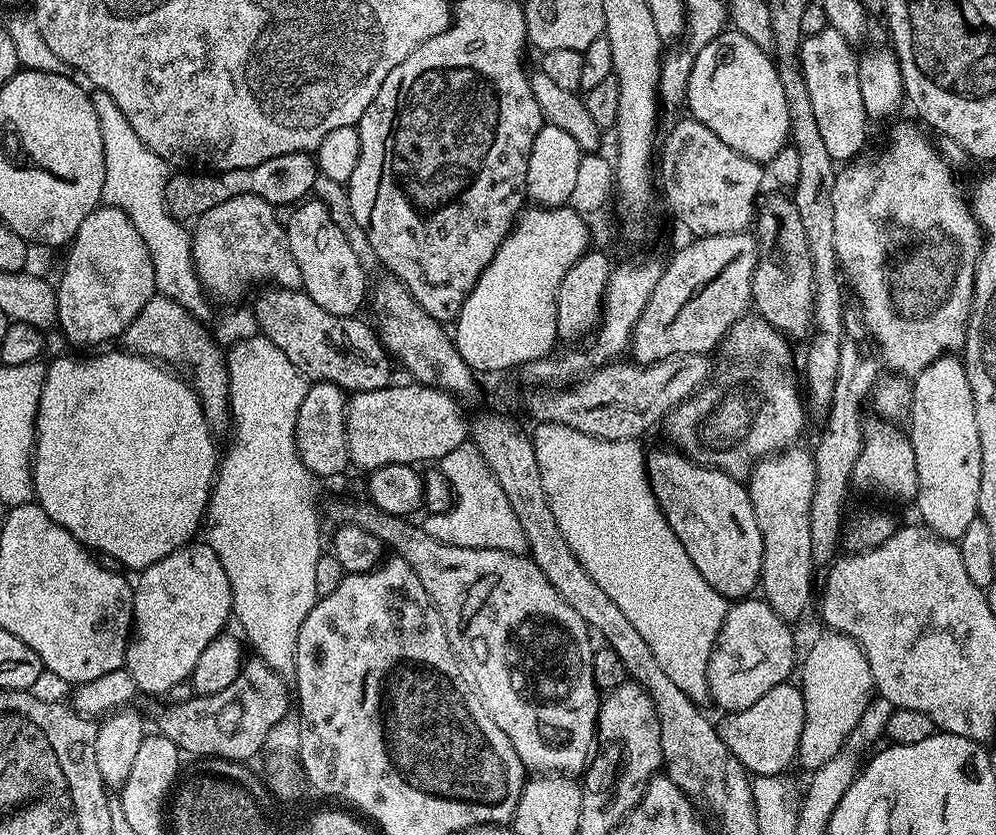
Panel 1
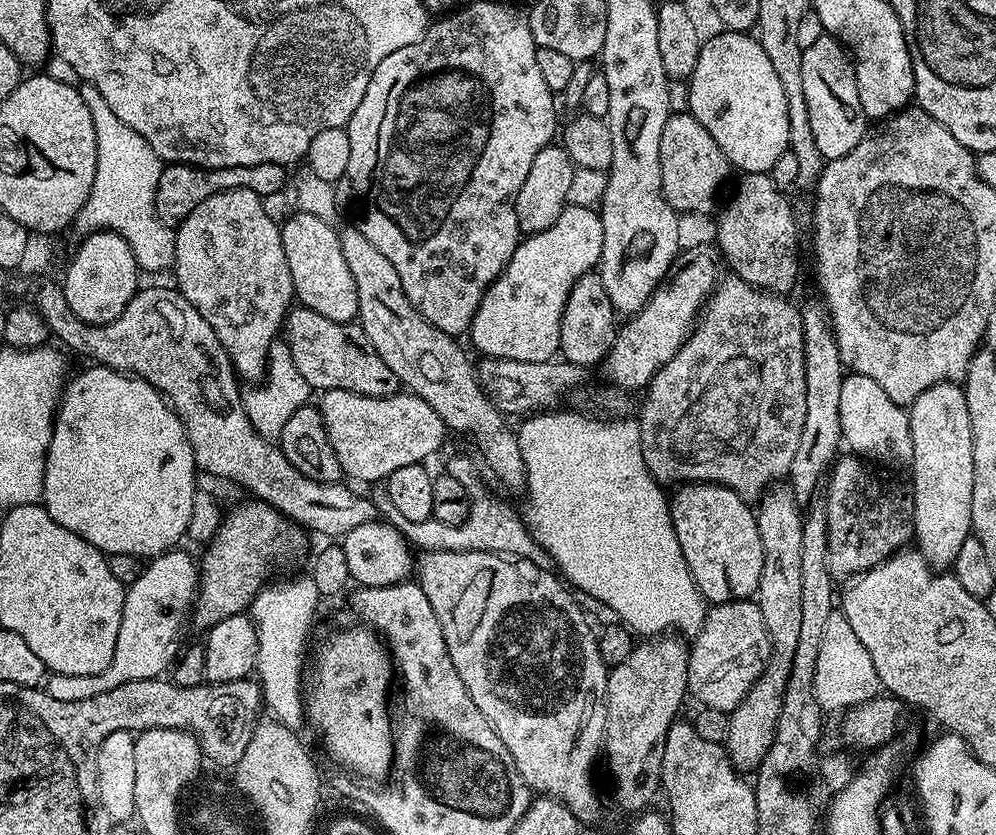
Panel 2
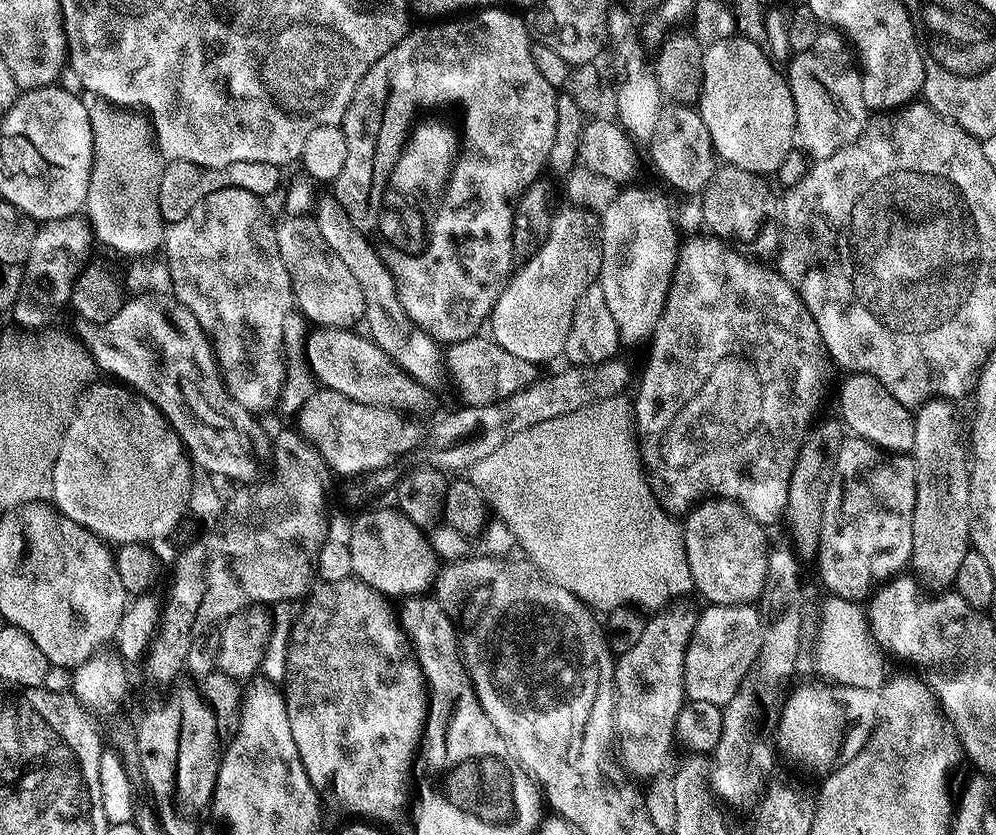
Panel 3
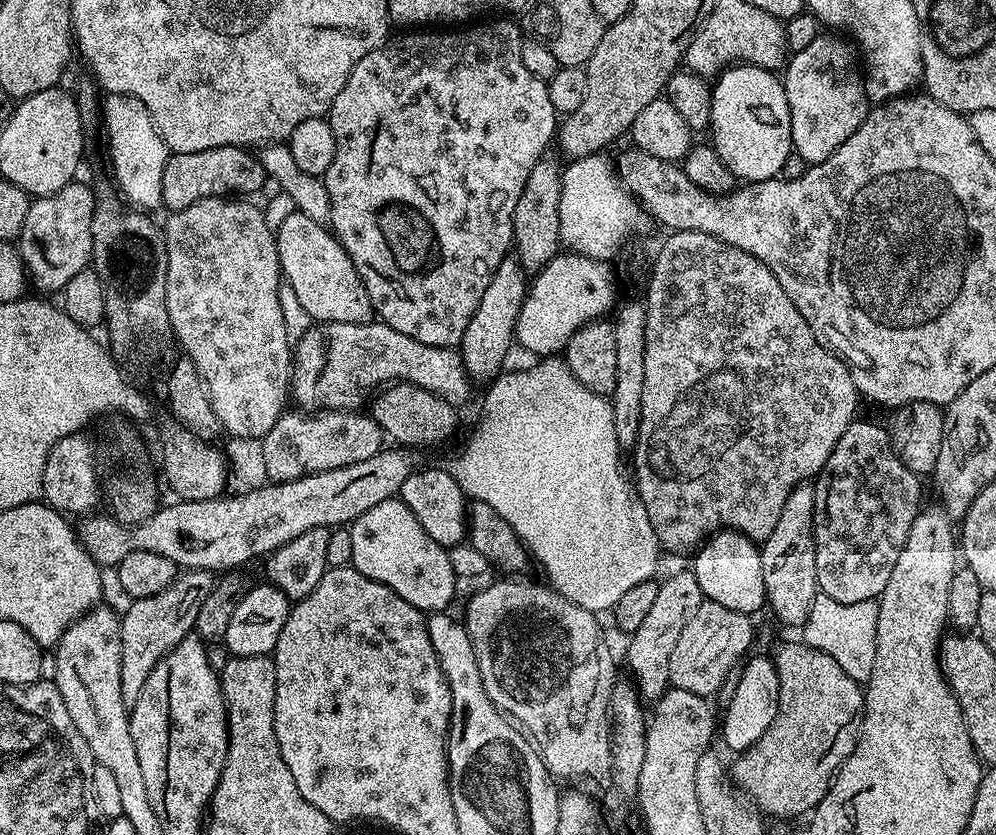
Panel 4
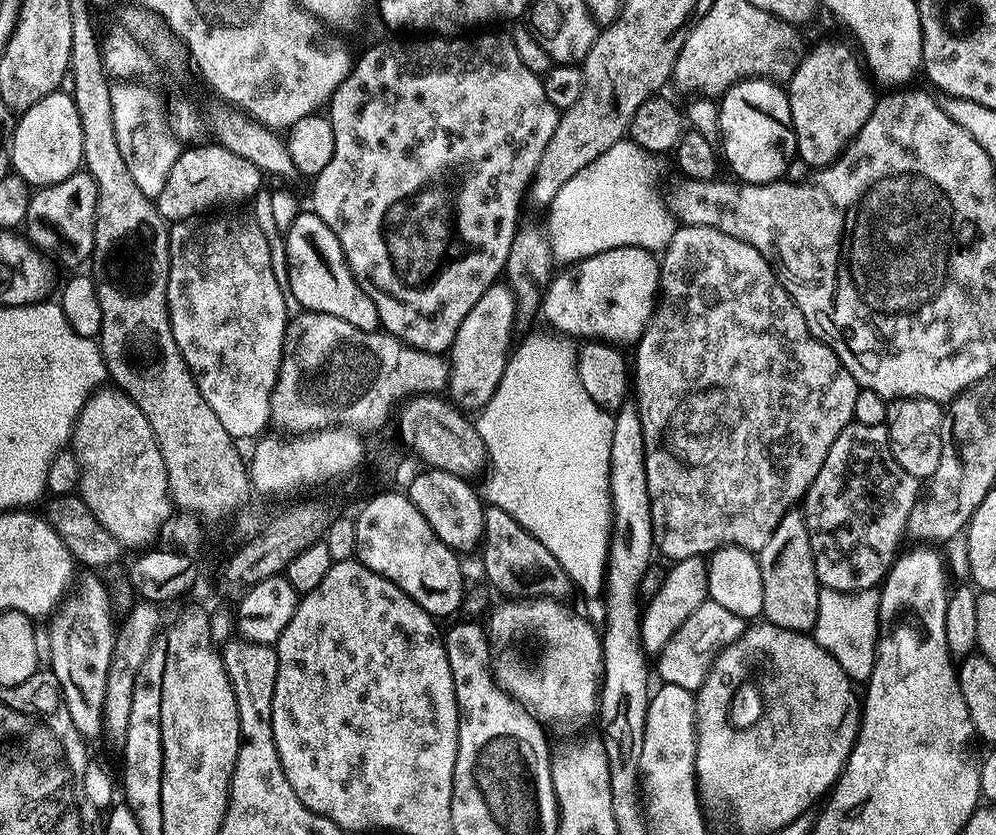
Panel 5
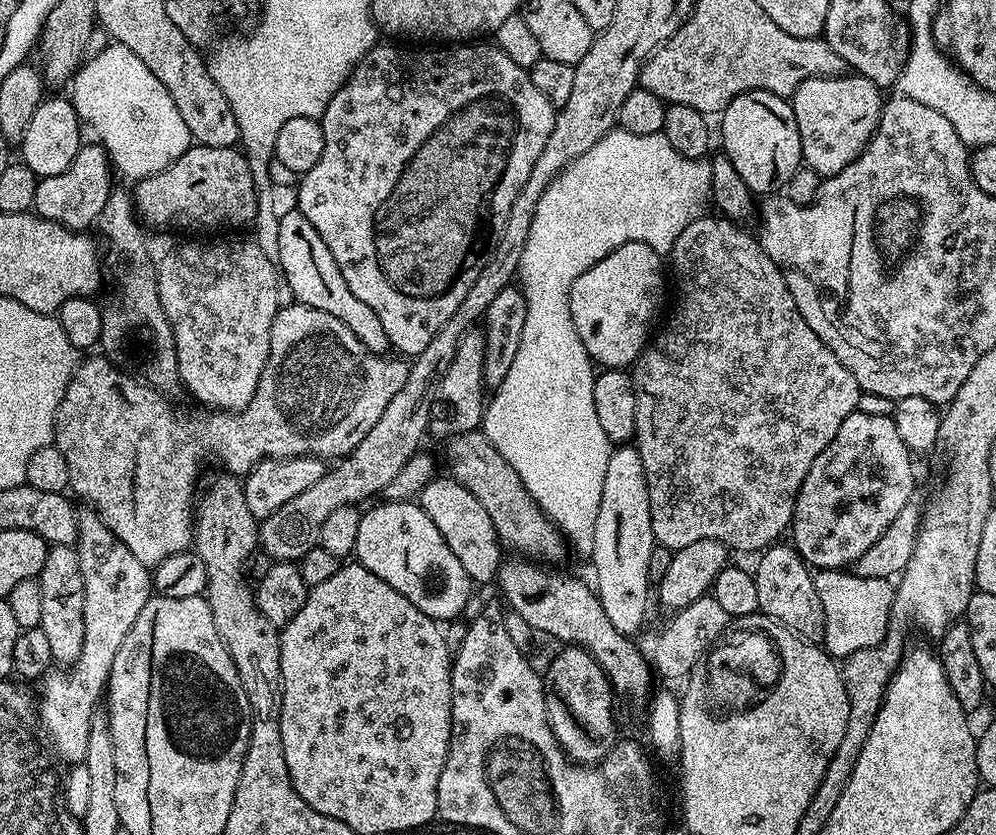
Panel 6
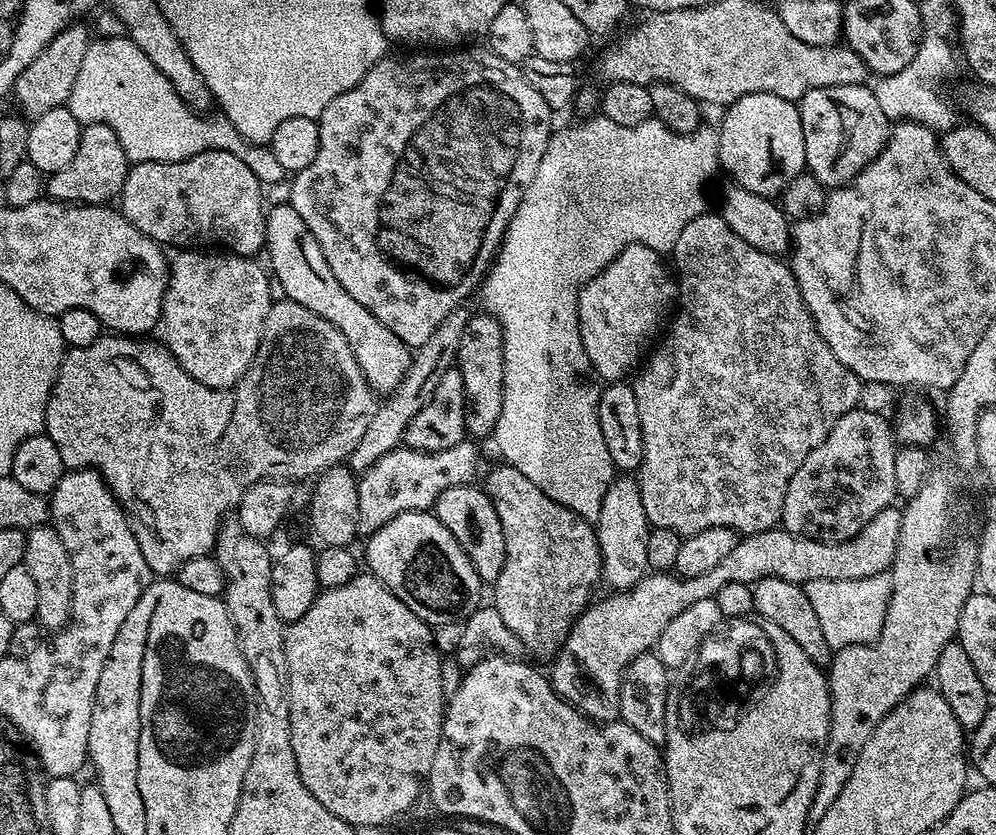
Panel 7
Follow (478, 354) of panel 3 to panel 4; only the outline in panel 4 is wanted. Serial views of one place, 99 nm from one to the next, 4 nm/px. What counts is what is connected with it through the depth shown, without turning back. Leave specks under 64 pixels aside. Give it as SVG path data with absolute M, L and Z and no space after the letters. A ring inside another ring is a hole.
M383 322L370 324L317 323L300 341L295 341L290 396L293 401L297 400L304 407L301 409L331 410L333 412L356 410L367 405L373 393L393 382L407 382L422 390L430 390L430 394L442 398L453 406L461 406L460 404L467 402L473 384L468 371L464 369L464 359L461 358L456 348L426 346L426 342L418 342L406 334L398 334L398 330L394 330L389 324Z

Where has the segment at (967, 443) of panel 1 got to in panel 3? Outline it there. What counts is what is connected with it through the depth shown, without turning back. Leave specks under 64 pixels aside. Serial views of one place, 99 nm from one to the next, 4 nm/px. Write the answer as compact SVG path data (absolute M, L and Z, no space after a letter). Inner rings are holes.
M939 398L927 400L915 409L914 444L910 451L916 461L916 509L914 510L914 538L912 539L912 559L910 568L915 579L928 588L948 590L956 583L958 565L970 550L968 539L968 503L970 490L968 489L969 467L966 458L957 447L960 442L960 426L956 422L955 403Z

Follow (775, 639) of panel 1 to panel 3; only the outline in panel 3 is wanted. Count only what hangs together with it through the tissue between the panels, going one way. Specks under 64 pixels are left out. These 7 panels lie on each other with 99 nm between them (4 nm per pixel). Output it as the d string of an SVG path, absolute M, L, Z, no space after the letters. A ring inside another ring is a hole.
M708 604L697 615L684 659L684 694L692 702L723 706L756 663L760 649L760 613L752 604Z

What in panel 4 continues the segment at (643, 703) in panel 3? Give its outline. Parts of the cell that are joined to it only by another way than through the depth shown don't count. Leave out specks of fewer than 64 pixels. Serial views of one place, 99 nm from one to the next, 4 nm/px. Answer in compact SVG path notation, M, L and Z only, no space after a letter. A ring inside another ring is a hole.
M691 570L676 572L665 580L659 581L660 589L650 611L646 613L646 619L642 626L638 626L636 632L631 633L628 644L628 668L632 671L631 679L634 681L637 692L645 701L655 702L668 691L670 681L670 654L674 654L674 645L678 637L682 635L682 629L686 622L702 606L705 600L702 594L702 586L698 586L698 578Z

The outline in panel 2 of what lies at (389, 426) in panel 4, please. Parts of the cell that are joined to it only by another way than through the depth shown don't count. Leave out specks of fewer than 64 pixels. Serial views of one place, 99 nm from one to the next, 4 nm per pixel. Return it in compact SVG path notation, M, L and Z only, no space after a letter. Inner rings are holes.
M296 306L289 311L286 317L286 343L290 354L294 358L294 366L298 366L298 374L306 378L309 389L316 390L350 390L354 394L382 398L394 396L401 391L402 385L399 378L378 358L374 346L368 344L366 334L360 328L359 323L343 324L342 322L330 322L330 318L322 318L314 310L303 306Z

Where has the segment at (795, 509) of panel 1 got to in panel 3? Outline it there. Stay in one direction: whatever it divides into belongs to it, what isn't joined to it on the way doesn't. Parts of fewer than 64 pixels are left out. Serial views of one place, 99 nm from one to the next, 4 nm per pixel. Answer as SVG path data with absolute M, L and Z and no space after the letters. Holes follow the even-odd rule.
M776 550L769 551L768 573L758 601L760 649L756 655L756 663L740 683L734 698L730 698L730 702L723 705L721 737L718 738L716 748L710 753L712 764L710 760L708 783L713 797L721 805L729 804L740 812L751 813L759 808L769 783L768 775L771 774L777 760L773 745L769 741L768 745L764 740L756 740L755 734L752 733L756 707L760 704L760 696L756 692L786 679L791 672L795 673L796 659L802 650L800 627L806 608L805 605L800 605L800 576L796 573L795 564L797 561L789 556Z

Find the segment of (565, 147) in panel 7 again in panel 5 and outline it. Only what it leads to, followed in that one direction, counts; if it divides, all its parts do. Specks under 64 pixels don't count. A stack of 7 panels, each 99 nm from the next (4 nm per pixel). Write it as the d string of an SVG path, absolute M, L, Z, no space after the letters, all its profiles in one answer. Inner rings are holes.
M631 138L619 140L610 150L606 150L590 166L578 170L562 190L553 198L546 209L548 215L549 250L552 252L553 261L564 266L572 266L581 260L590 258L599 252L635 246L645 248L653 254L663 253L668 247L670 238L676 233L678 221L673 215L669 201L660 193L660 172L656 169L657 157L638 146ZM560 334L554 336L528 336L520 345L515 345L514 351L508 357L508 365L498 382L498 390L490 398L490 402L484 408L481 408L475 417L474 423L482 442L488 451L488 464L490 472L492 468L492 478L488 482L486 490L484 489L488 504L498 506L510 514L519 524L566 570L566 574L572 580L577 589L581 588L588 596L599 597L604 591L604 582L606 579L606 565L608 562L608 541L612 538L612 495L610 494L610 438L612 437L613 413L604 411L586 394L586 389L582 386L582 378L578 378L578 366L576 365L577 345L571 339L565 338Z

